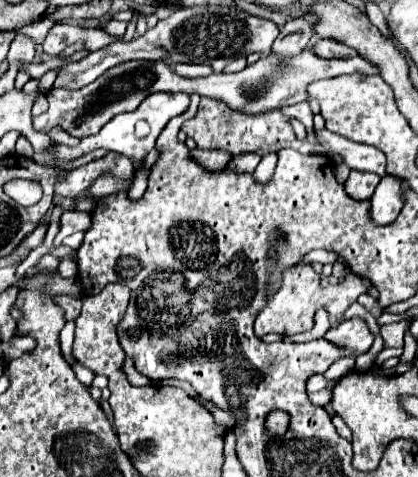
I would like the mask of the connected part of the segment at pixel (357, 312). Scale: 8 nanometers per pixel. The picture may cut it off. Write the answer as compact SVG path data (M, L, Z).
M352 303L352 305L346 309L346 313L344 313L342 319L352 319L352 317L360 317L360 319L364 319L370 331L373 334L379 334L380 326L377 324L376 318L364 309L360 303Z

